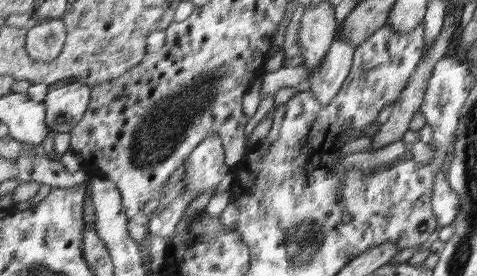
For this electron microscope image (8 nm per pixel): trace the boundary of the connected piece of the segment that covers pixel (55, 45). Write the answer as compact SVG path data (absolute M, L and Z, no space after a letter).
M61 18L39 20L30 24L25 47L31 59L47 63L53 61L64 49L65 25Z

